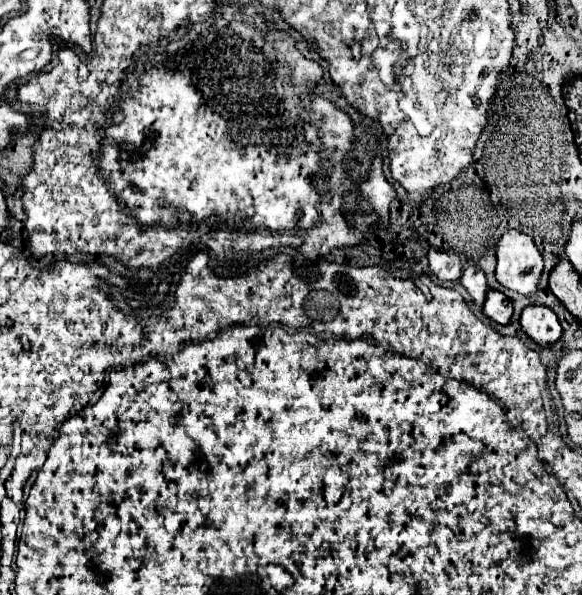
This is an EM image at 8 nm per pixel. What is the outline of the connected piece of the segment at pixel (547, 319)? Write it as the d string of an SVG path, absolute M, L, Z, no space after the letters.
M529 305L521 313L521 329L539 345L549 345L561 337L561 325L557 315L545 305Z

